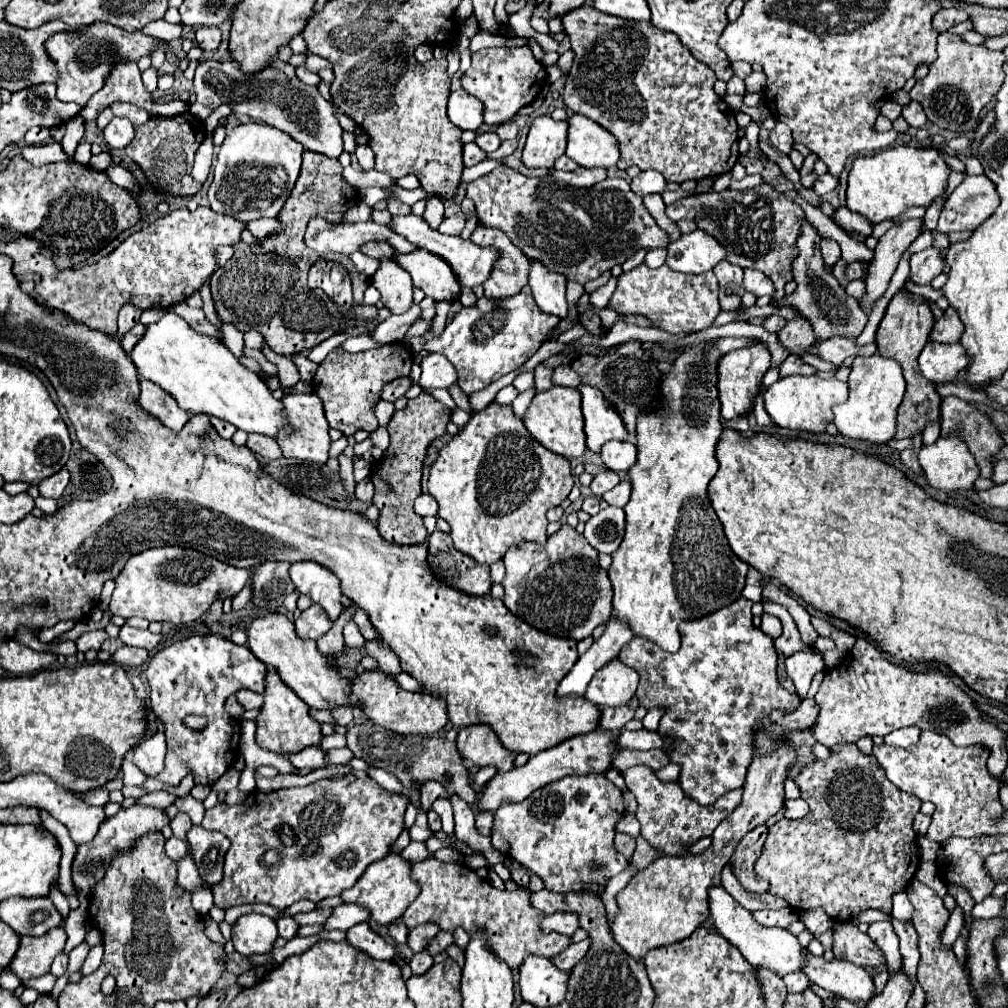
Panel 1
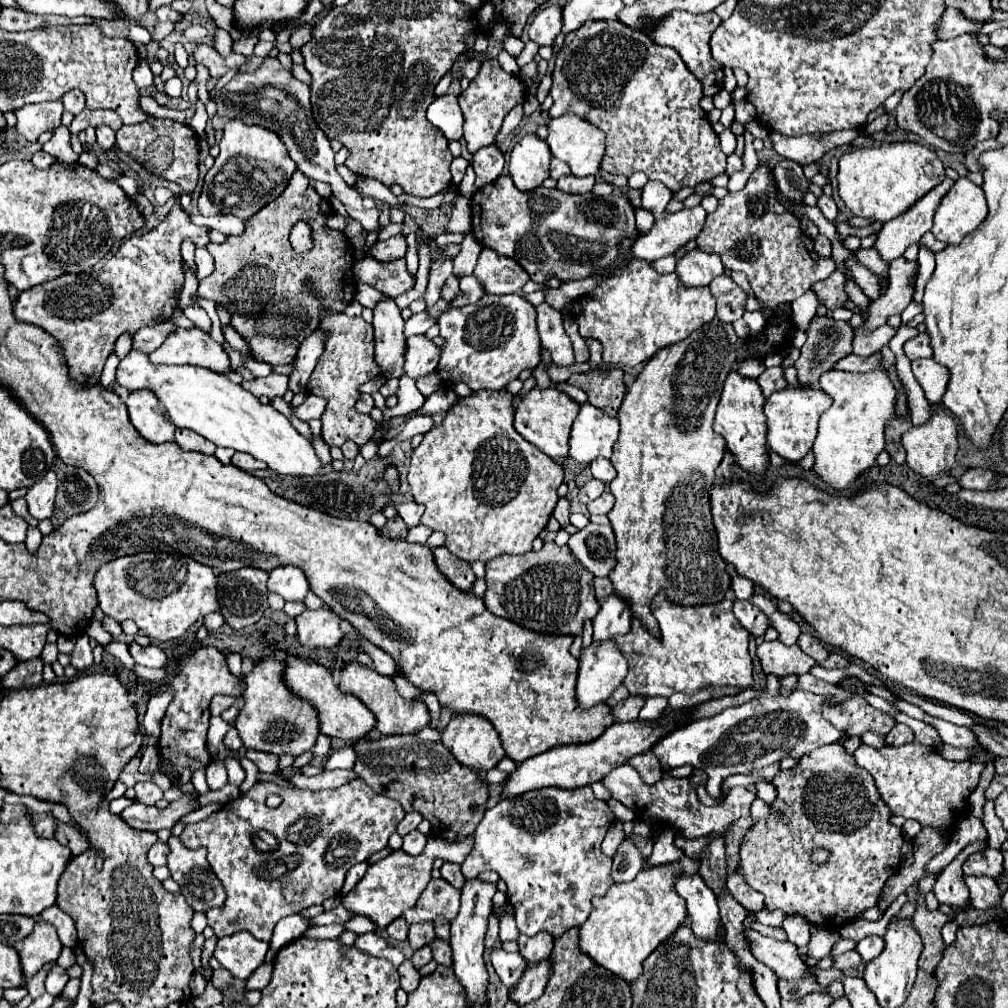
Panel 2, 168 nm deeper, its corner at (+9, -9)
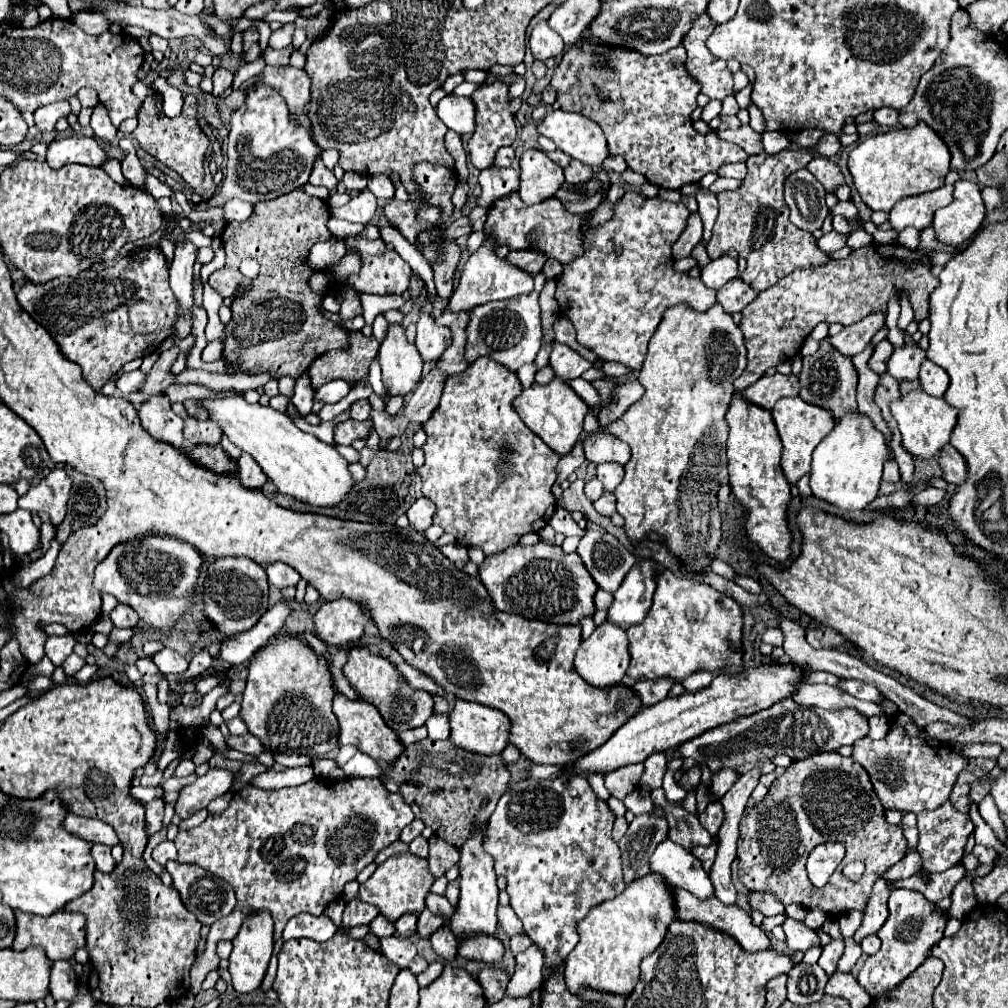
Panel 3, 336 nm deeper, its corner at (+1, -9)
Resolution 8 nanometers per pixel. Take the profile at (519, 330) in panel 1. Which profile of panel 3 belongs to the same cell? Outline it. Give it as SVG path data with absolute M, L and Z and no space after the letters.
M534 290L530 294L522 294L510 300L488 302L488 304L476 306L470 312L470 322L468 322L466 332L468 332L468 344L466 344L468 362L474 362L478 356L490 356L492 360L516 372L520 366L534 362L542 344L538 292Z

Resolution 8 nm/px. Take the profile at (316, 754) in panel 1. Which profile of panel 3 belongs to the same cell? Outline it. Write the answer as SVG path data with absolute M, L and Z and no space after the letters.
M230 734L230 736L226 736L226 744L228 744L228 748L234 748L234 750L238 750L242 754L250 754L250 756L258 756L264 752L264 746L252 734L242 734L242 736Z

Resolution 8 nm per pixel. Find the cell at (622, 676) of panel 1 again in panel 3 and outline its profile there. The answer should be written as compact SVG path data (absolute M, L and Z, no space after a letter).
M604 620L604 624L600 624L590 638L586 638L578 652L576 652L576 672L590 684L596 688L608 688L608 686L616 686L630 664L630 654L628 654L628 640L626 640L626 632L620 626L614 626L610 620Z

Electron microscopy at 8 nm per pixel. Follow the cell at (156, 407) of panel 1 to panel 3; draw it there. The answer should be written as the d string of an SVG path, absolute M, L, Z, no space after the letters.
M166 394L152 396L138 408L138 412L140 412L142 426L148 430L150 436L154 436L156 440L162 440L170 446L176 446L176 450L182 448L182 444L184 444L182 418L172 412L170 400Z

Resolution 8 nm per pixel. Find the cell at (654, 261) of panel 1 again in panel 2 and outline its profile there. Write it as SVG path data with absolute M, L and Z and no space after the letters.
M666 256L666 258L660 258L660 260L654 260L652 262L654 270L658 274L668 274L668 272L674 272L674 266L676 266L676 258L674 256Z

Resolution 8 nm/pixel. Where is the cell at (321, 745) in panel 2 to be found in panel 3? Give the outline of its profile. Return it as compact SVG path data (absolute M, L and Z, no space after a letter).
M273 754L277 763L288 767L298 767L311 765L311 759L308 756L302 756L299 754Z

